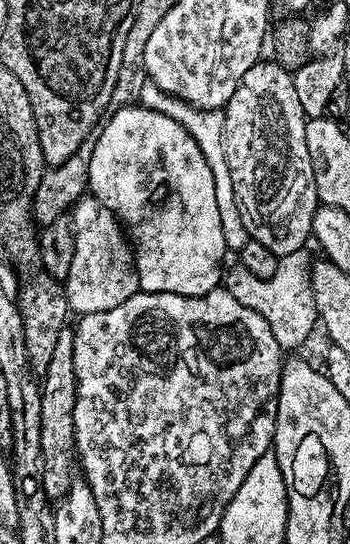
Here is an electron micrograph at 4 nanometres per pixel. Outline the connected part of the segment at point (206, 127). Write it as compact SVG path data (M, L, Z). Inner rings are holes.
M150 80L144 84L141 98L152 110L159 110L165 116L180 122L195 137L205 156L205 164L209 164L209 172L213 174L213 188L217 192L217 212L221 212L221 236L225 236L228 251L238 252L245 248L249 239L245 224L241 224L241 212L233 196L233 180L229 176L229 160L225 156L223 143L223 110L201 110L188 106L180 98L172 98L161 88L157 88L157 84Z

